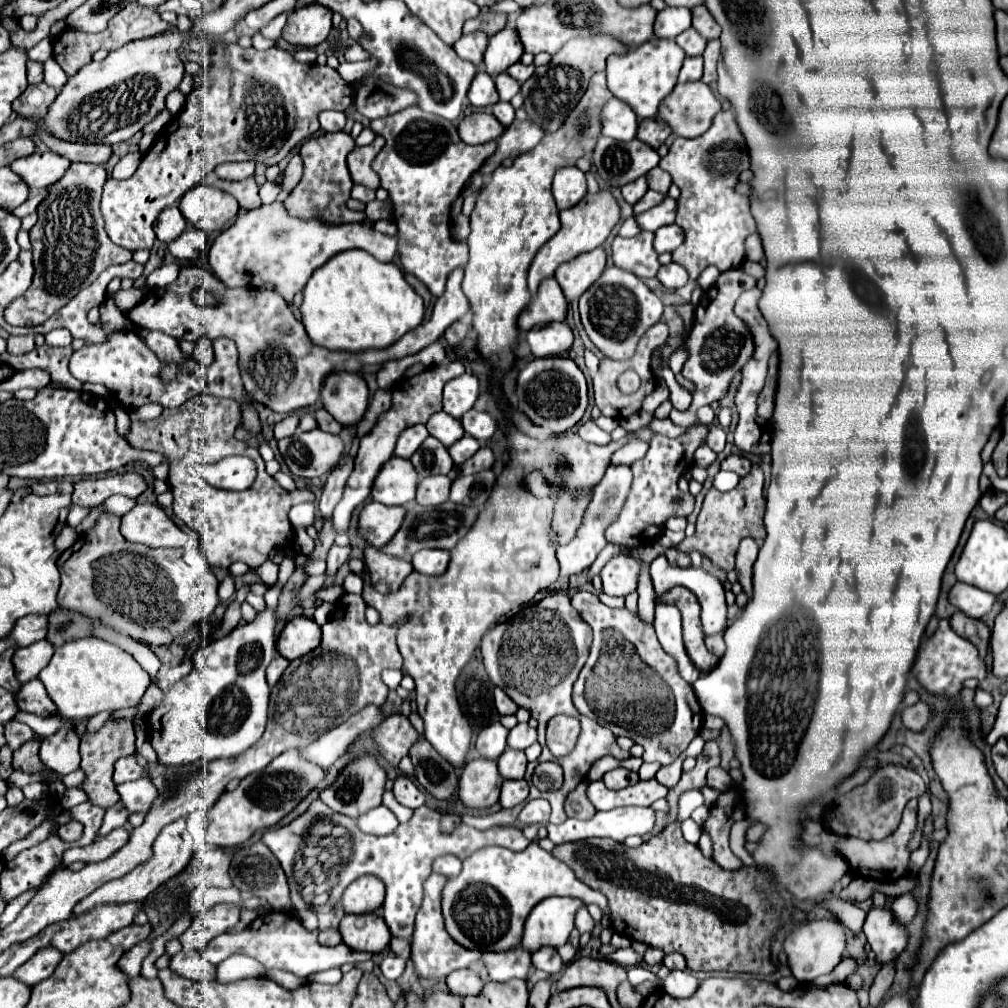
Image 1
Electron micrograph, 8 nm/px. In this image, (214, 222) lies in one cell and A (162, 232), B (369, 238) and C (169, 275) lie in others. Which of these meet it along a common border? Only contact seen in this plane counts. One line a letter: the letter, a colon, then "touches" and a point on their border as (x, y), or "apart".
A: touches (182, 215)
B: touches (229, 224)
C: apart

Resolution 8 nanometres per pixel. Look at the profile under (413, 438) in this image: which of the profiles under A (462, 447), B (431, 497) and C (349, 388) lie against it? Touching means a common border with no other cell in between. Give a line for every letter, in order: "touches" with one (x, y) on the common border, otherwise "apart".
A: apart
B: apart
C: apart

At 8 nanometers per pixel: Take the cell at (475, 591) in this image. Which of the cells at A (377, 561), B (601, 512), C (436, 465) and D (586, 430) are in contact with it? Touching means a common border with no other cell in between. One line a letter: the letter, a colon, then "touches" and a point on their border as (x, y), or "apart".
A: touches (388, 593)
B: touches (600, 479)
C: apart
D: touches (592, 442)

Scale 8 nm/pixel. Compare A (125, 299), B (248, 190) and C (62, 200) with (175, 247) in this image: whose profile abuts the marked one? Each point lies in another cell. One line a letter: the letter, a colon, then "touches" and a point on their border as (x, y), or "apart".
A: apart
B: apart
C: apart

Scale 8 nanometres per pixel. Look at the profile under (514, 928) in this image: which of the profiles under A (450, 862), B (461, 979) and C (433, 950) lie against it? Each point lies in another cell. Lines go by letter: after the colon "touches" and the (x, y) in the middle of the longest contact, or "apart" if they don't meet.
A: touches (458, 873)
B: apart
C: touches (445, 926)

